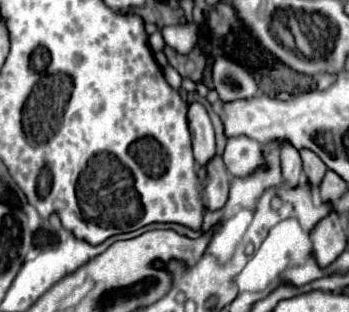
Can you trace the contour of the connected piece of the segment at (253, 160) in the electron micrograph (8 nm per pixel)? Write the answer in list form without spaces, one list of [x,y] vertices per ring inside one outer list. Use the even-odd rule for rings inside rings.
[[[245,135],[231,137],[223,153],[223,163],[231,175],[249,177],[265,167],[265,153],[261,149],[261,143],[255,139],[249,139]]]

